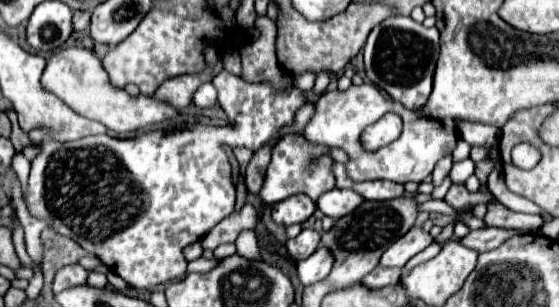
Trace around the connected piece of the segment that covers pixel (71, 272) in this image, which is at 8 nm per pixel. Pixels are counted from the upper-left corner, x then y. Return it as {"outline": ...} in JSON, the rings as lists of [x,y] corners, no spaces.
{"outline":[[[67,265],[63,269],[57,271],[55,279],[53,279],[53,291],[63,291],[65,287],[77,287],[81,283],[87,283],[87,275],[89,271],[83,269],[81,265]]]}

